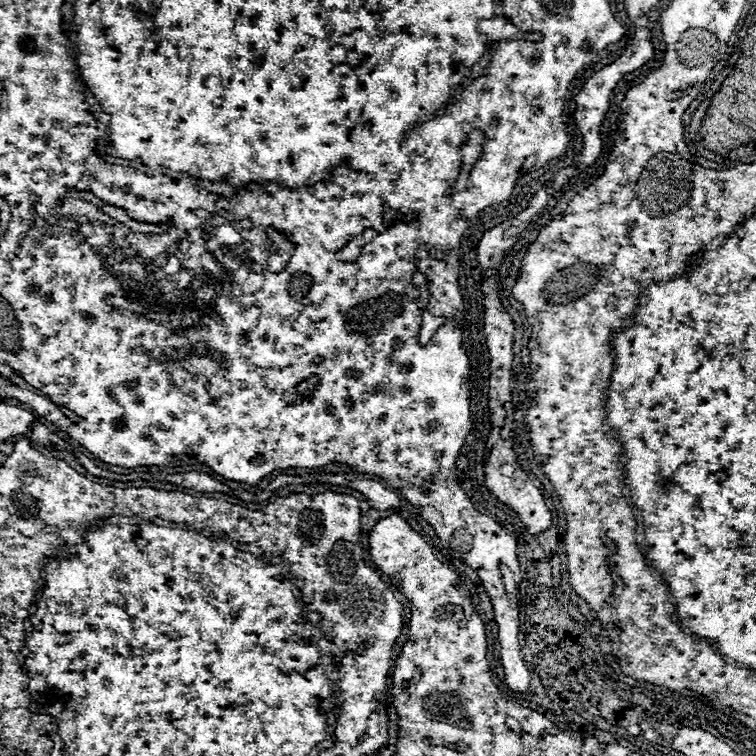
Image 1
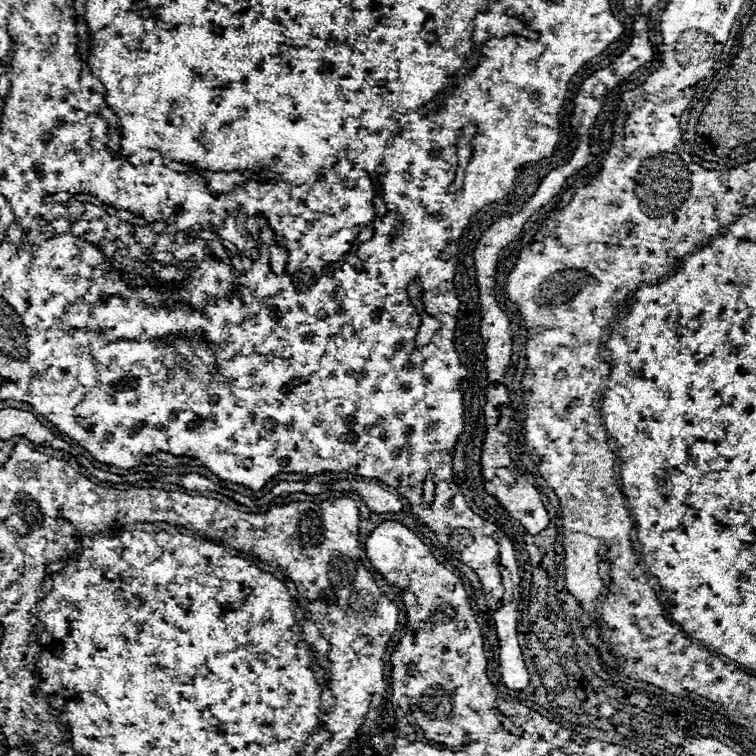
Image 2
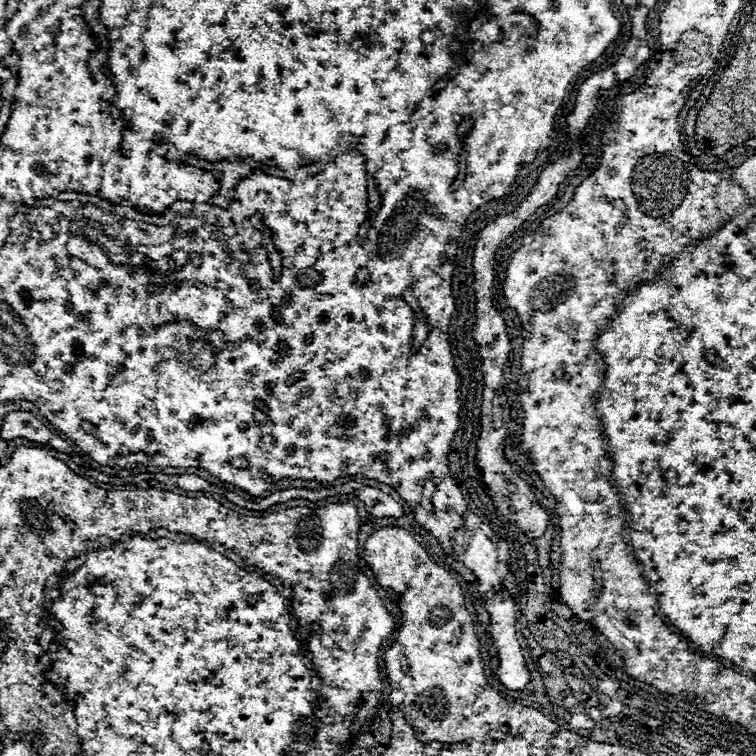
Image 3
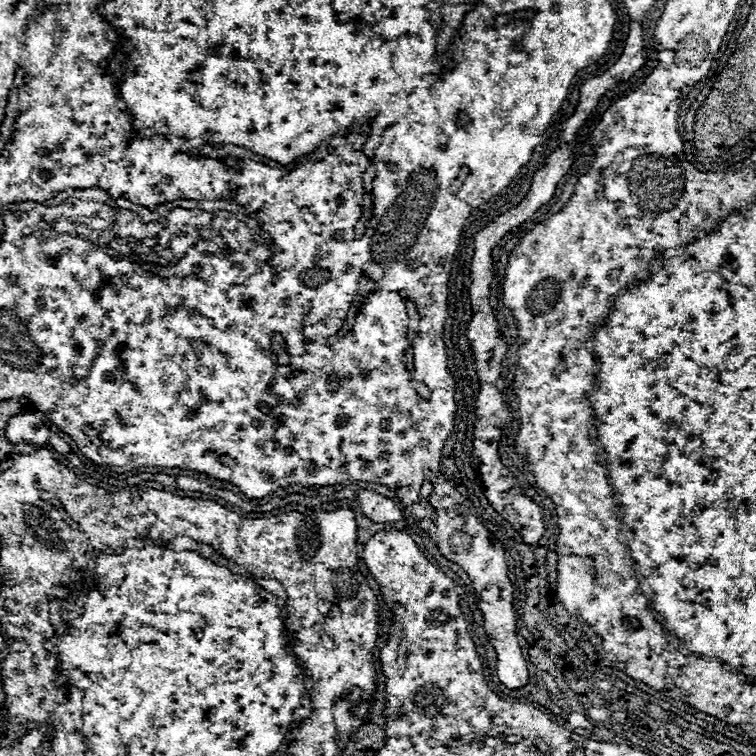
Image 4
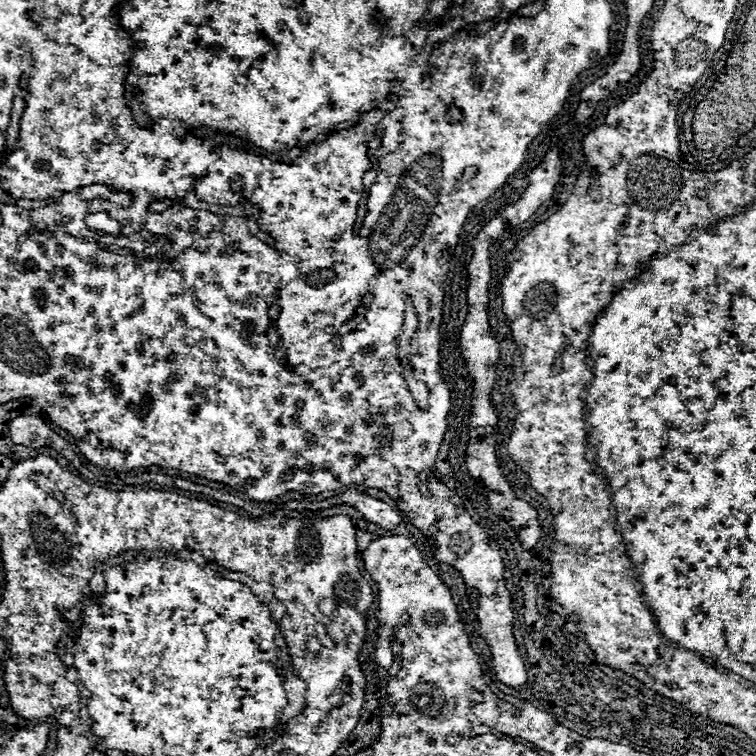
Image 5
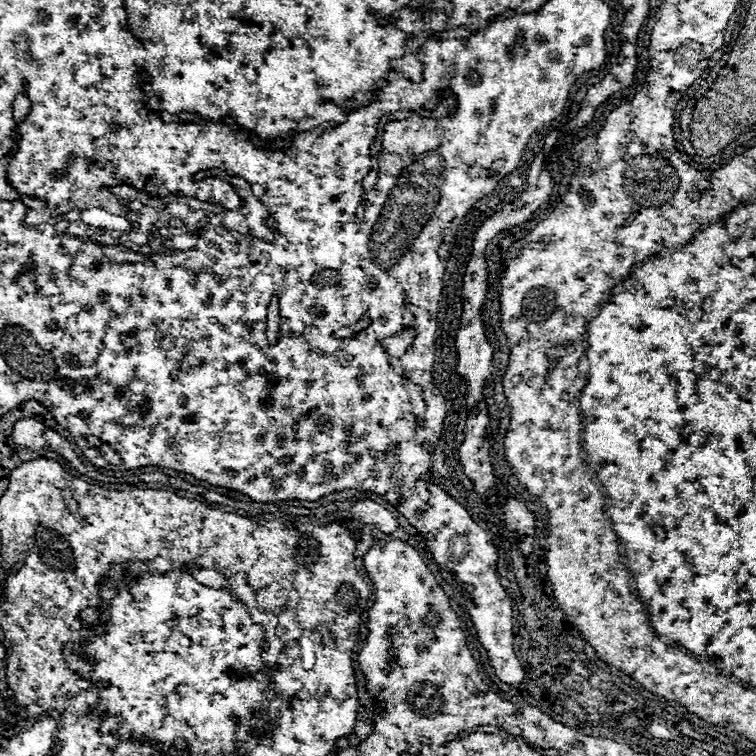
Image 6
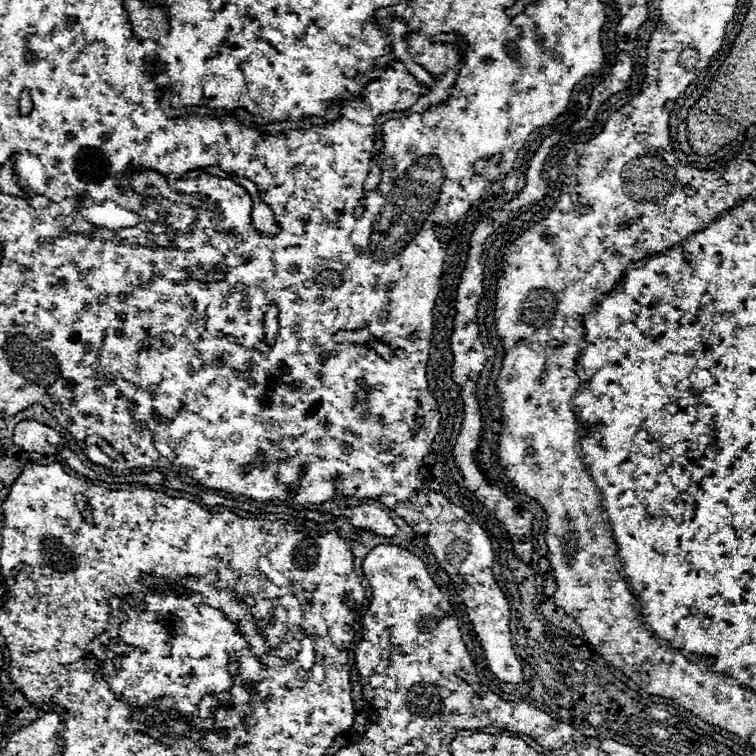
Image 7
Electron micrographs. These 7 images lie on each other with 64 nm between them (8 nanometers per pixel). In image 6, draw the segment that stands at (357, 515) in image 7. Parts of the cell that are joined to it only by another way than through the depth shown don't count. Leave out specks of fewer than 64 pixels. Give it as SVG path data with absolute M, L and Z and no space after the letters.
M358 500L358 520L378 526L378 530L384 534L392 534L398 528L398 520L392 516L392 512L374 500Z

